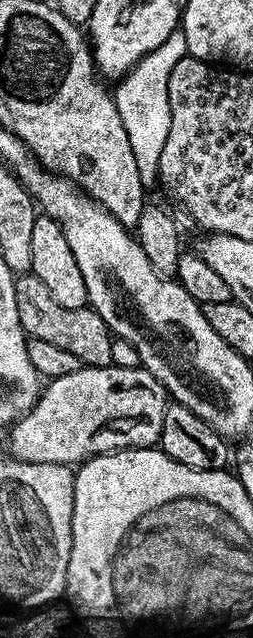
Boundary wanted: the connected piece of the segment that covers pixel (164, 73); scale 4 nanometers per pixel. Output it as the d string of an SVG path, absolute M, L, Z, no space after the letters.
M178 28L174 30L171 36L167 36L167 40L163 44L159 44L159 48L155 48L155 52L151 52L141 59L124 78L116 83L117 111L123 120L123 128L127 128L127 136L131 140L131 152L135 152L135 164L139 164L139 176L143 176L143 180L147 184L158 181L159 156L163 152L163 144L167 144L167 132L171 128L171 104L167 96L167 84L171 76L171 68L175 68L175 64L179 64L179 60L187 57L188 53L184 29Z

